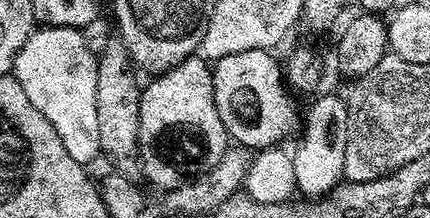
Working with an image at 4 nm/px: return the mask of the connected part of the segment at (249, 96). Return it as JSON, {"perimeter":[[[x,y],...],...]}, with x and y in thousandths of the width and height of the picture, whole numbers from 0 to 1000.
{"perimeter":[[[584,225],[565,243],[537,243],[528,261],[502,275],[491,321],[500,500],[509,500],[509,537],[519,537],[519,573],[535,642],[549,647],[570,683],[614,683],[651,661],[653,633],[681,583],[681,454],[672,440],[677,417],[667,394],[649,271],[644,289],[635,243]]]}

